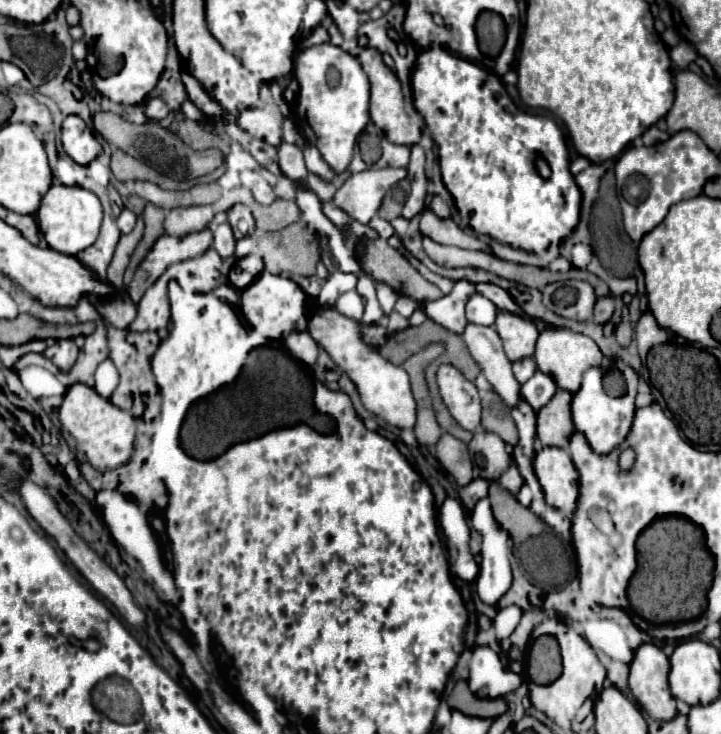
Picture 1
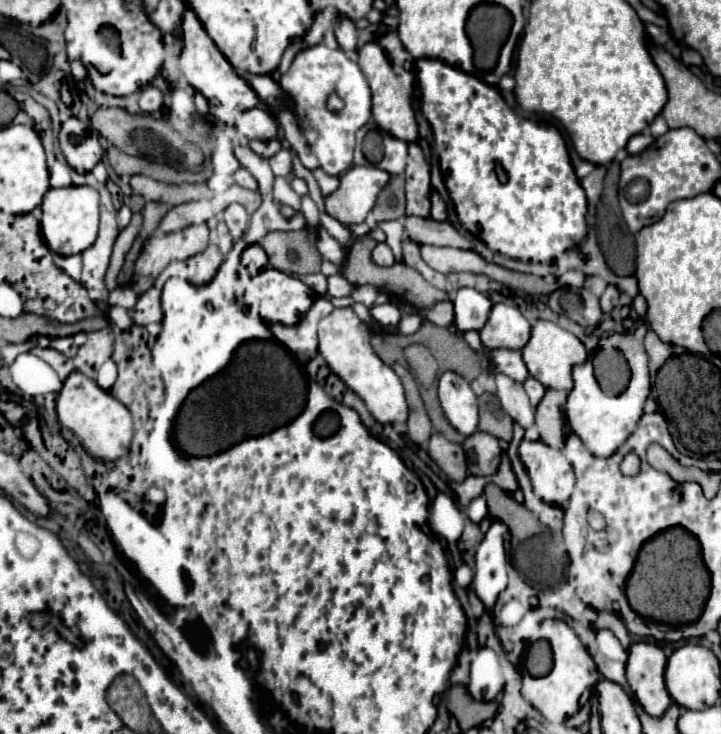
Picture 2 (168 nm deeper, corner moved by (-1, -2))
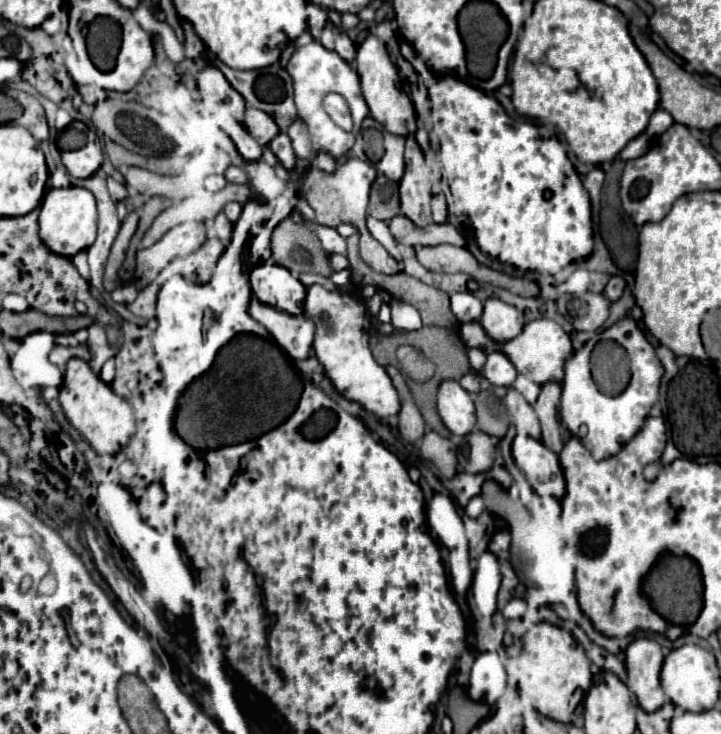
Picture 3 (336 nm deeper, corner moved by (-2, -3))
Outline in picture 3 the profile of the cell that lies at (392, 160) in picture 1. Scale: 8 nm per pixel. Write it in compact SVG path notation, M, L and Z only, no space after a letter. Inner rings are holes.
M384 133L384 155L374 163L376 171L392 181L400 181L404 175L404 137Z

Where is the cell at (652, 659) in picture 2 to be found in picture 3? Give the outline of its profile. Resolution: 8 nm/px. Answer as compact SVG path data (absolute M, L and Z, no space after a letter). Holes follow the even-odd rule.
M640 637L632 641L624 651L624 665L628 679L626 683L636 695L640 709L656 711L666 701L664 689L660 685L660 667L664 661L664 651L654 639Z

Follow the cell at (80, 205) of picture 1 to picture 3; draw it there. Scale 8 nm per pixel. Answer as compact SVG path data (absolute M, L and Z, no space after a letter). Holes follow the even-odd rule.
M66 187L66 189L50 189L44 195L40 205L40 237L44 245L64 257L72 257L84 249L88 249L96 239L96 199L90 191L82 187Z

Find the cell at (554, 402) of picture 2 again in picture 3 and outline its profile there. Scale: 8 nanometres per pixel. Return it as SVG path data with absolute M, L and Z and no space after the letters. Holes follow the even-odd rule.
M546 381L542 385L540 397L534 403L536 415L542 425L542 443L552 449L554 453L560 453L564 447L562 435L560 435L560 419L558 419L558 399L562 395L560 383L556 381Z

